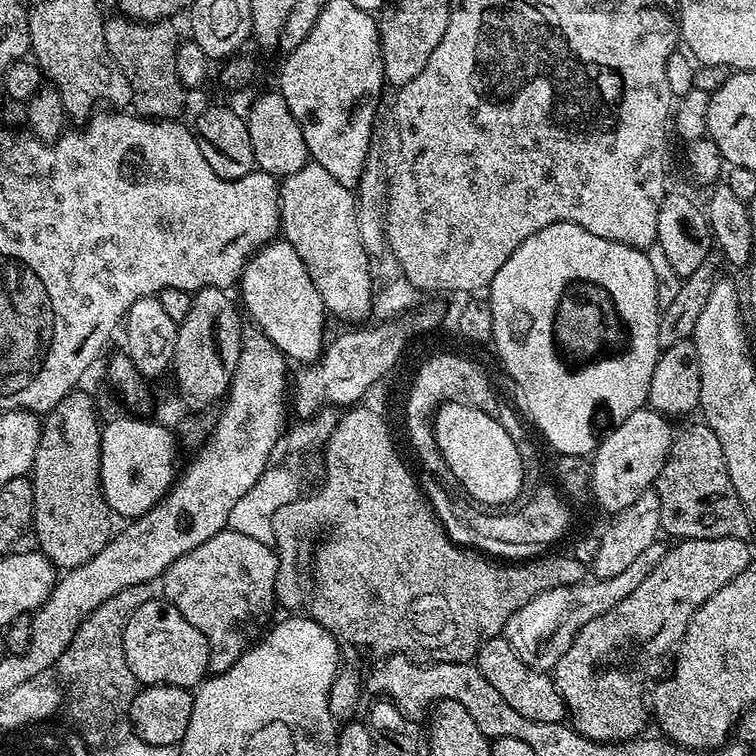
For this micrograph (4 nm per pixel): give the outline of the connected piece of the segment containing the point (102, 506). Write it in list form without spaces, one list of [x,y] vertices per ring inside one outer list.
[[[81,390],[64,396],[43,417],[40,441],[30,469],[33,488],[34,531],[40,539],[39,551],[49,557],[57,569],[76,568],[94,558],[113,539],[108,499],[100,484],[100,434],[102,420],[96,417],[96,404]]]

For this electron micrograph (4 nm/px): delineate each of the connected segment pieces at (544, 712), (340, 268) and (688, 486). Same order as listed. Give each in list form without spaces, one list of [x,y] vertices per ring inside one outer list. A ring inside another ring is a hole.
[[[499,635],[481,644],[474,664],[480,669],[482,678],[486,678],[486,682],[490,682],[490,686],[494,686],[494,690],[498,690],[498,694],[502,694],[502,698],[506,698],[506,702],[522,714],[522,718],[530,718],[534,722],[561,723],[566,716],[566,705],[555,679],[547,671],[540,671],[531,663],[528,665],[522,657],[503,635]]]
[[[309,162],[302,170],[298,170],[294,174],[283,177],[279,181],[278,191],[280,193],[280,232],[283,239],[287,244],[294,249],[298,254],[298,258],[302,258],[302,266],[306,266],[306,274],[310,274],[310,282],[314,282],[314,290],[318,290],[318,294],[322,298],[324,303],[325,313],[337,316],[340,320],[349,320],[349,325],[356,326],[369,315],[370,317],[374,312],[374,287],[372,288],[372,268],[368,265],[368,259],[370,259],[370,253],[367,248],[364,247],[364,239],[360,237],[360,216],[358,215],[358,200],[354,195],[353,189],[342,186],[342,182],[338,182],[338,178],[334,178],[334,174],[330,174],[330,170],[322,170],[322,166],[318,166],[314,162]]]
[[[699,422],[693,428],[673,439],[666,462],[656,478],[655,492],[661,500],[660,527],[676,538],[690,540],[717,540],[733,536],[747,541],[754,532],[744,503],[734,490],[726,458],[722,454],[722,442],[707,423]]]

